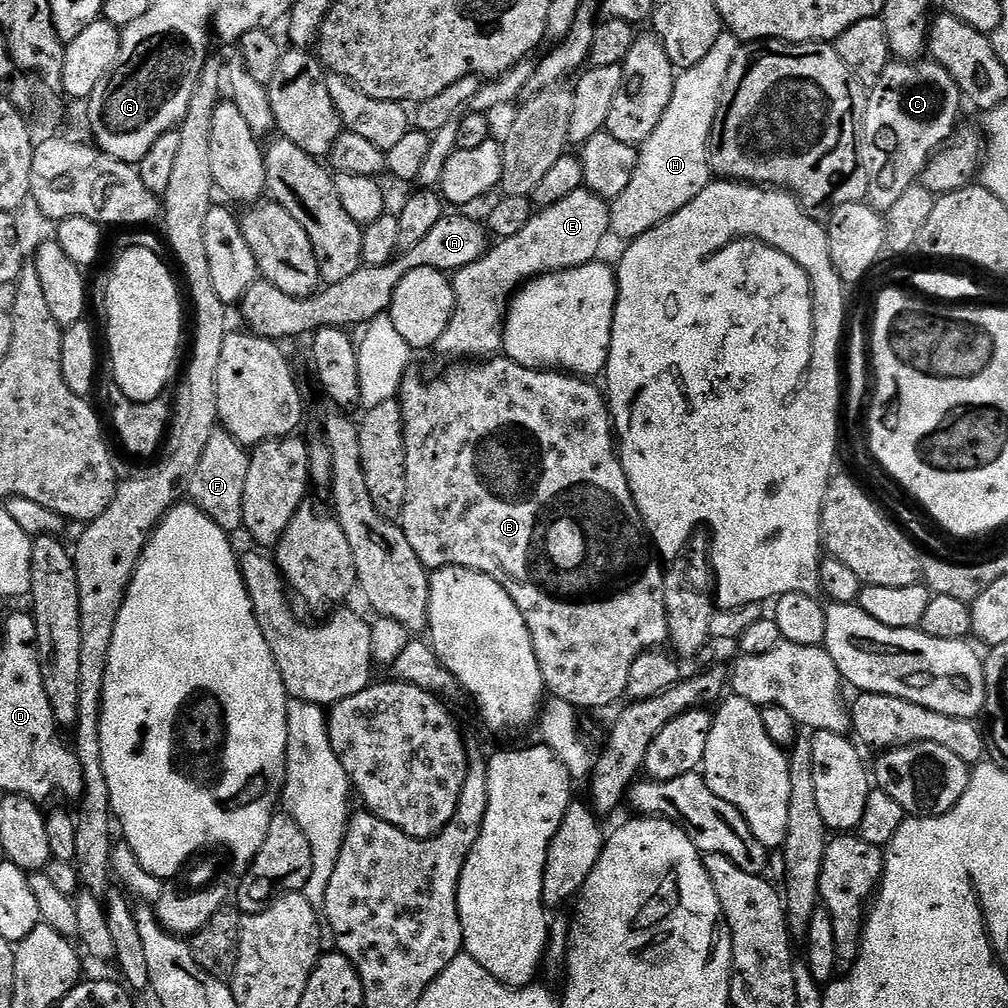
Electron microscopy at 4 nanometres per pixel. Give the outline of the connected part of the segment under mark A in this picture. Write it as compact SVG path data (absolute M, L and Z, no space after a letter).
M445 214L422 237L418 246L410 246L410 250L400 252L382 266L361 266L354 270L354 274L350 274L350 278L342 278L342 282L327 285L307 298L282 294L282 290L278 290L278 286L269 280L258 278L240 299L238 311L248 323L246 328L249 333L275 342L284 342L287 336L300 336L303 332L308 334L317 328L352 330L355 324L367 326L371 320L385 315L391 309L394 290L398 290L398 282L402 282L410 270L429 268L454 274L460 268L481 260L489 247L490 236L481 221L479 224L468 216Z

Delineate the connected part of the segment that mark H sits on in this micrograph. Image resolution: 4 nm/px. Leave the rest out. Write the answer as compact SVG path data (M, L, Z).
M727 30L721 31L714 47L710 49L710 54L706 54L706 58L698 62L698 66L690 66L677 75L674 94L670 98L670 106L666 106L666 114L662 114L662 122L658 122L654 134L650 134L648 141L639 145L640 157L634 170L634 178L630 178L630 186L626 186L626 190L622 190L622 194L618 194L618 198L611 201L610 232L613 237L616 235L618 239L624 240L623 242L638 239L642 234L654 230L660 223L666 222L670 214L678 214L682 206L694 202L694 198L698 198L698 194L702 194L702 190L706 190L706 186L713 183L714 173L708 165L708 143L714 118L718 114L724 79L726 74L730 74L730 66L741 47L742 42L739 38Z

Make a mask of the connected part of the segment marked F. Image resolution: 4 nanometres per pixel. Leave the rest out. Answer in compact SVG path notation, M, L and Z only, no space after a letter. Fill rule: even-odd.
M217 430L210 434L206 448L202 450L186 481L186 496L213 520L223 532L238 533L244 527L244 511L242 498L246 490L246 470L248 469L249 453L228 432Z

